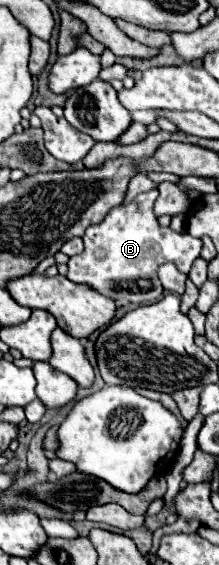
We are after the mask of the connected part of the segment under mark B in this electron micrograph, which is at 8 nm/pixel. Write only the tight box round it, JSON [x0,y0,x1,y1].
[68,188,202,304]

